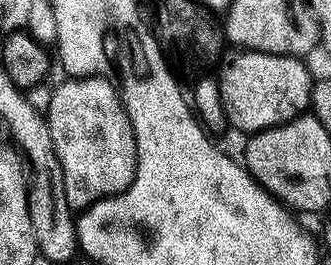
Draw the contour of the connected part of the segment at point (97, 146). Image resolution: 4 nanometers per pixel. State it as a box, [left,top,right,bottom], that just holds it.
[44,76,138,212]

